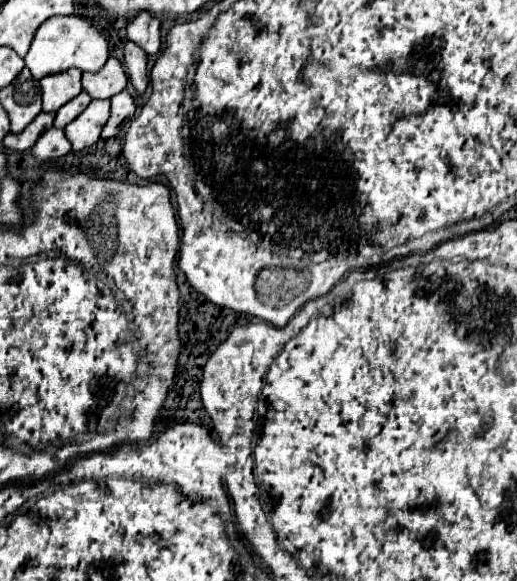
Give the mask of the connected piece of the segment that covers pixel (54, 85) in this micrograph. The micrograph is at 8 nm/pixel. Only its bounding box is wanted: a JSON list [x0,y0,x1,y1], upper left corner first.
[39,69,81,111]

